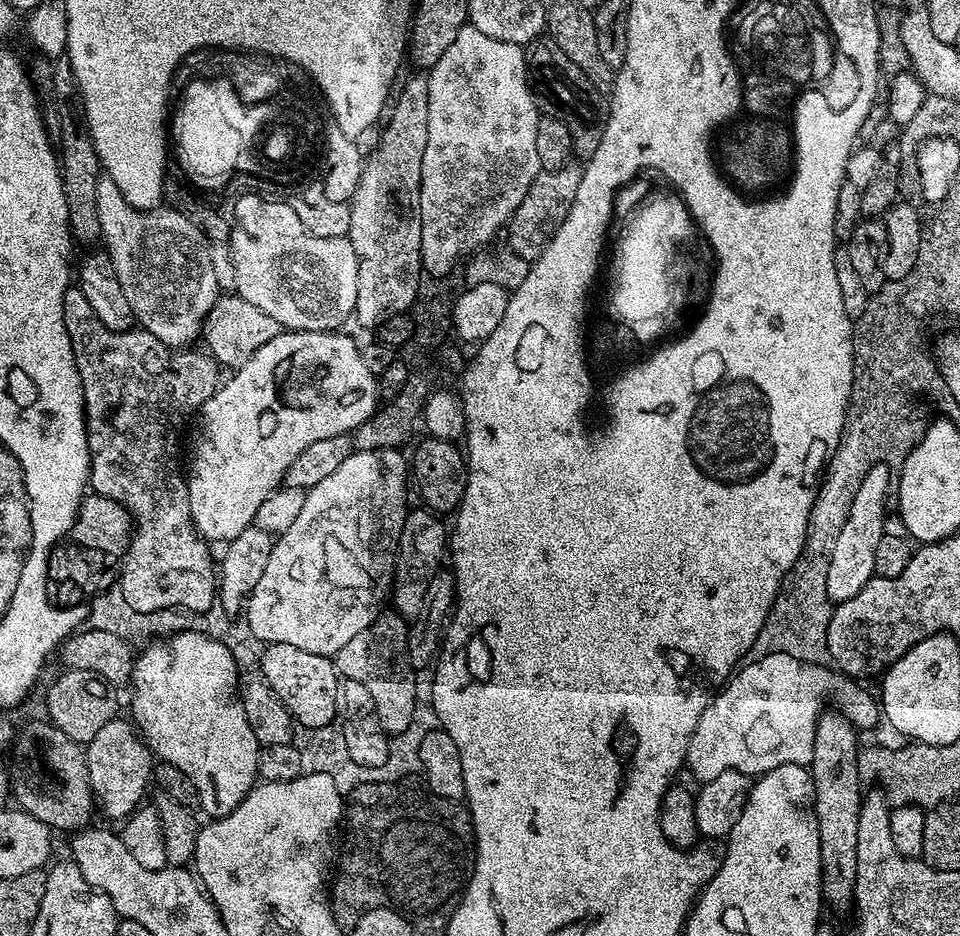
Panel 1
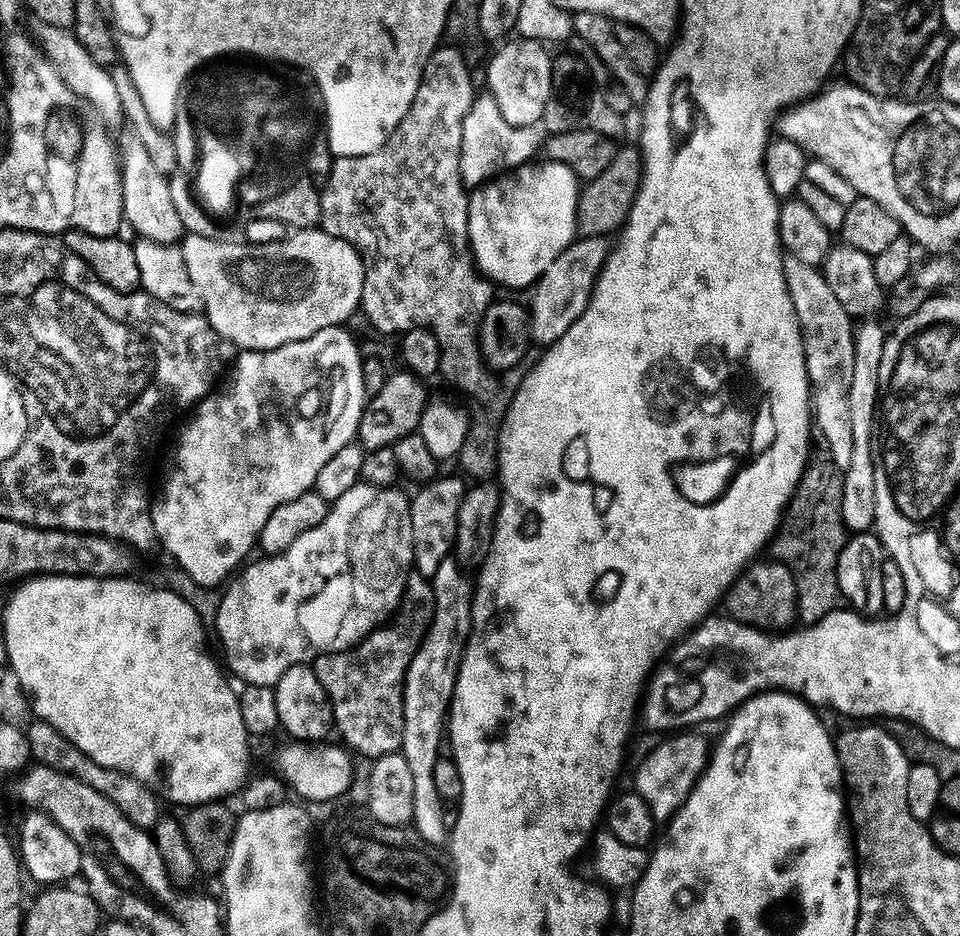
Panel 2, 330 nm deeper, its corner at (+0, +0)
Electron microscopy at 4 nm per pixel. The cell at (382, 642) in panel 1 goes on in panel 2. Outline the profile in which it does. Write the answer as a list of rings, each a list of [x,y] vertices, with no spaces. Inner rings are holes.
[[[415,570],[409,571],[404,582],[404,596],[383,624],[373,627],[352,648],[333,650],[327,656],[318,656],[311,661],[314,674],[332,703],[335,731],[340,731],[339,739],[357,757],[375,758],[399,752],[406,670],[433,618],[431,579]]]

